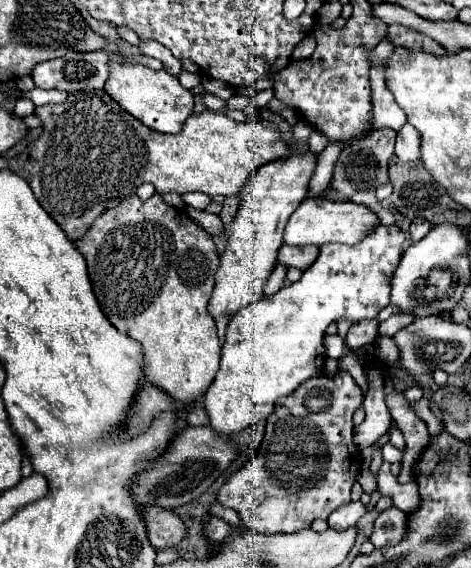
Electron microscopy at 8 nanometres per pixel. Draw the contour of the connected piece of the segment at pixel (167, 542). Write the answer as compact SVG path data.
M152 505L140 507L140 515L144 517L148 541L154 545L156 551L176 547L186 535L184 523L168 509L156 509Z

